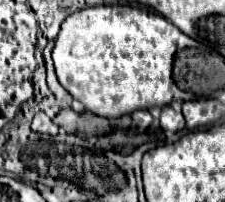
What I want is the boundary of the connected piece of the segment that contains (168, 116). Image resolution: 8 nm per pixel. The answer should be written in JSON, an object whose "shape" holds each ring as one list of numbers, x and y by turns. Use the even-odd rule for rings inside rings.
{"shape":[[170,105,164,107,160,116,160,128,172,132,185,129,185,119,182,112,175,111]]}

